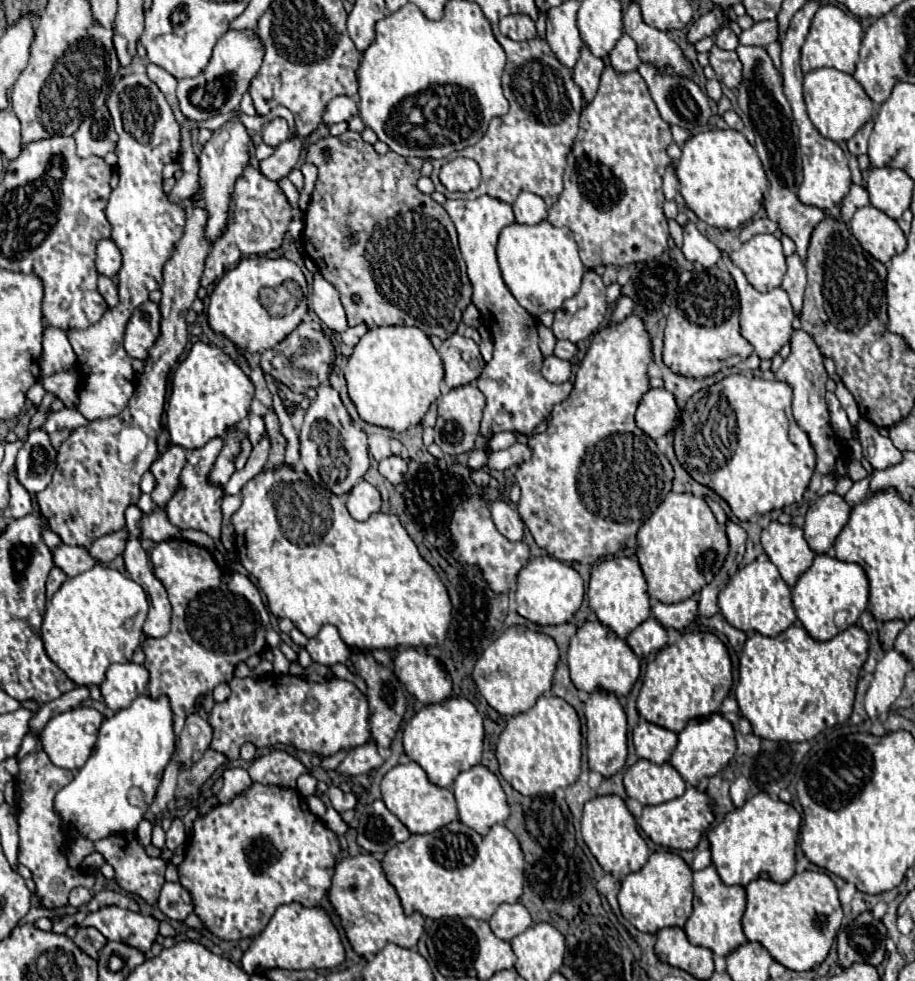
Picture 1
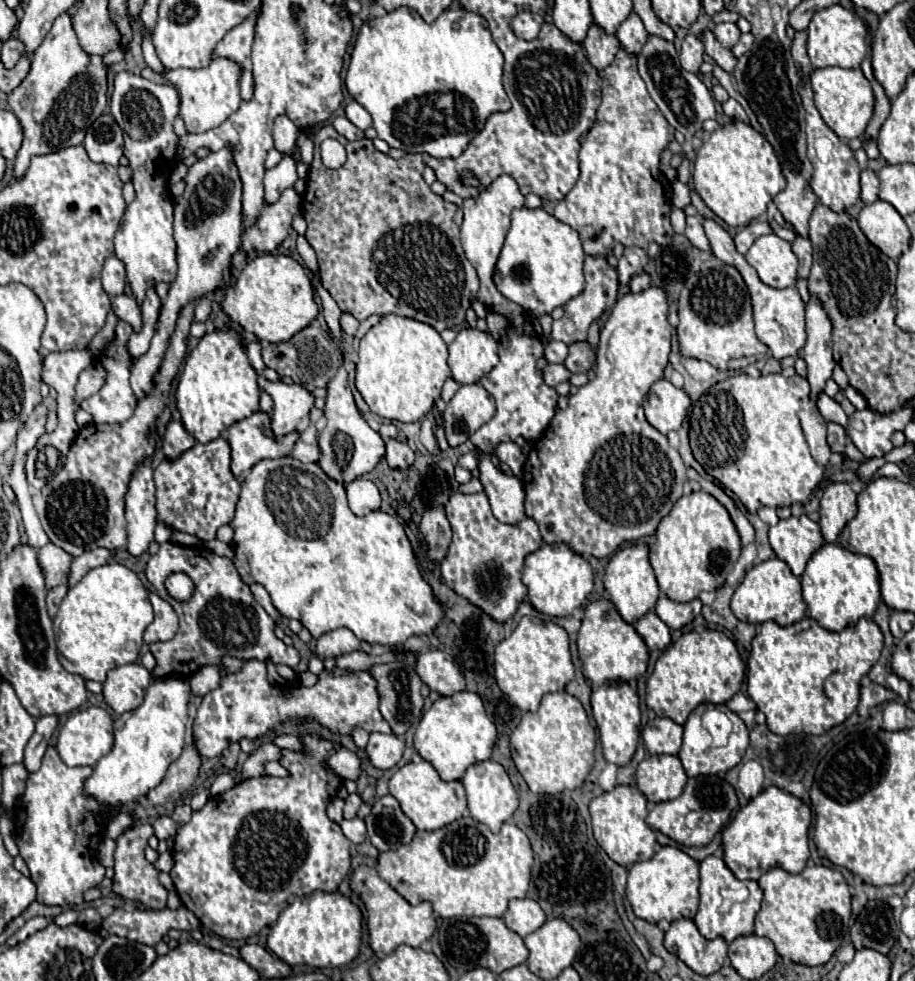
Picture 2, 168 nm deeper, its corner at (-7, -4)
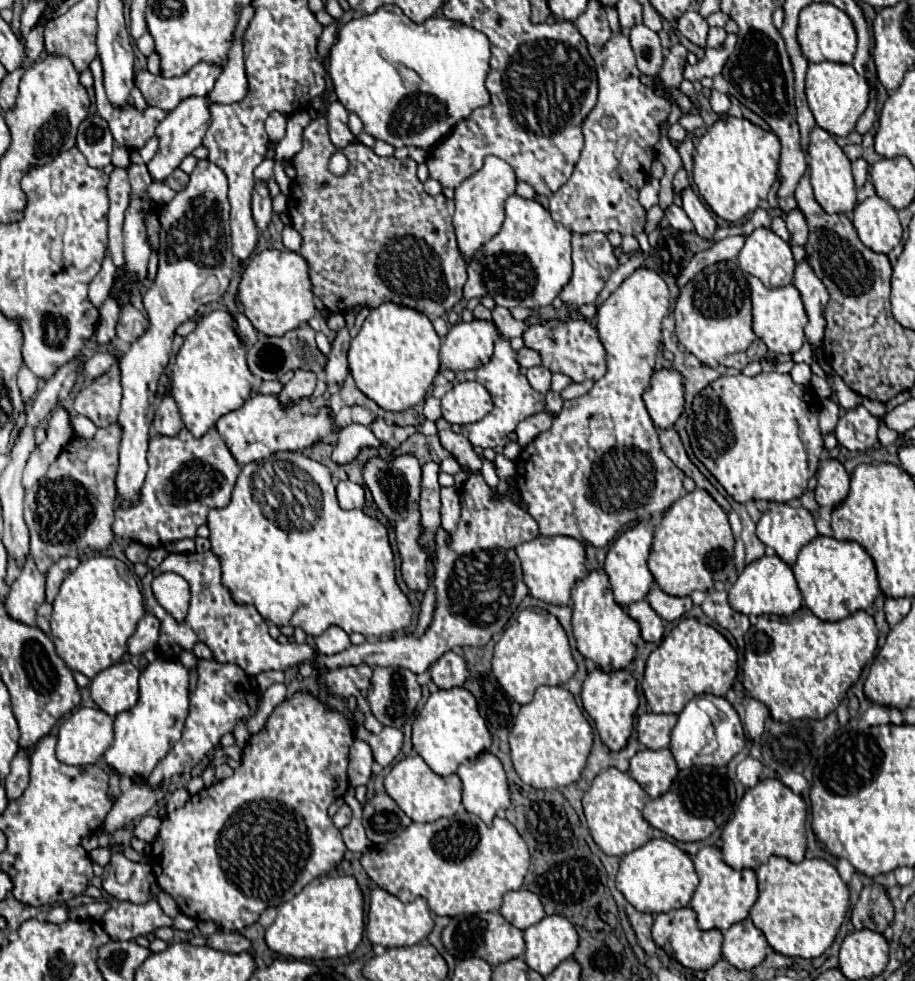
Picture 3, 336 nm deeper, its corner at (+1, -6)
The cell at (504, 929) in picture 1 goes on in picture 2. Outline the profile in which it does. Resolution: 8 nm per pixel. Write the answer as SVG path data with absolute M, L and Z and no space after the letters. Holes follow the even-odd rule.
M520 898L512 900L506 914L504 914L506 926L514 930L520 936L528 936L536 928L540 928L546 922L546 914L540 908L540 904L532 898Z

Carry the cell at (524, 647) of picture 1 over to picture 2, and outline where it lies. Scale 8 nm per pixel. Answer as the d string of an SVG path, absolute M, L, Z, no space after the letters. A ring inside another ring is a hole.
M524 616L510 638L504 638L496 646L494 670L502 692L510 696L510 702L514 702L516 708L522 712L538 710L544 694L564 690L564 686L574 678L566 630L554 622L534 622L532 618Z

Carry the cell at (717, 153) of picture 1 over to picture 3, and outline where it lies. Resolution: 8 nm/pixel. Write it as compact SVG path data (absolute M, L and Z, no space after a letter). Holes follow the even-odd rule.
M732 116L720 118L708 128L708 132L700 138L694 150L694 172L692 172L694 184L716 216L720 216L726 222L738 222L760 206L762 202L760 194L770 192L772 184L778 178L778 160L780 160L780 140L772 132L754 126L746 118L732 118Z

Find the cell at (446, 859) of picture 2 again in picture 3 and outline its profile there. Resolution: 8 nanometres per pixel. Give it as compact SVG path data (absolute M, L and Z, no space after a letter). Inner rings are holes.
M464 810L464 812L454 814L452 818L440 818L440 820L430 822L430 824L416 824L416 822L412 822L412 824L410 824L398 838L394 838L392 842L384 844L384 846L376 846L376 848L372 848L370 852L364 852L360 862L362 862L362 868L364 868L366 874L372 878L374 884L378 884L382 890L390 892L392 896L400 898L402 902L412 902L414 898L422 896L422 898L428 900L428 908L430 908L434 914L438 914L438 916L458 916L458 914L478 914L478 912L496 912L496 910L500 910L500 906L502 906L502 896L504 896L506 892L512 892L512 890L520 890L520 888L522 888L524 876L526 876L526 872L528 872L528 866L530 866L530 854L528 854L526 842L522 840L522 836L518 834L518 830L516 830L508 820L504 820L504 818L494 818L494 824L488 828L478 816L474 816L474 814L470 814L470 812Z

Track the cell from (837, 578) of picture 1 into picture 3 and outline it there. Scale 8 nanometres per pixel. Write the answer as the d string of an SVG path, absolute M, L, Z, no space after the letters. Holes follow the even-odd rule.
M818 536L800 550L792 570L808 610L826 622L838 622L858 610L870 608L880 592L874 562L856 542Z

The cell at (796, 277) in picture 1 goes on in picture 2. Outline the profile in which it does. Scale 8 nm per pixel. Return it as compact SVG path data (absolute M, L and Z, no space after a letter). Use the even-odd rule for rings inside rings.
M796 234L794 242L792 242L792 250L800 260L800 268L798 268L800 278L808 278L810 266L812 266L812 244L810 244L810 240L800 236L800 234Z

